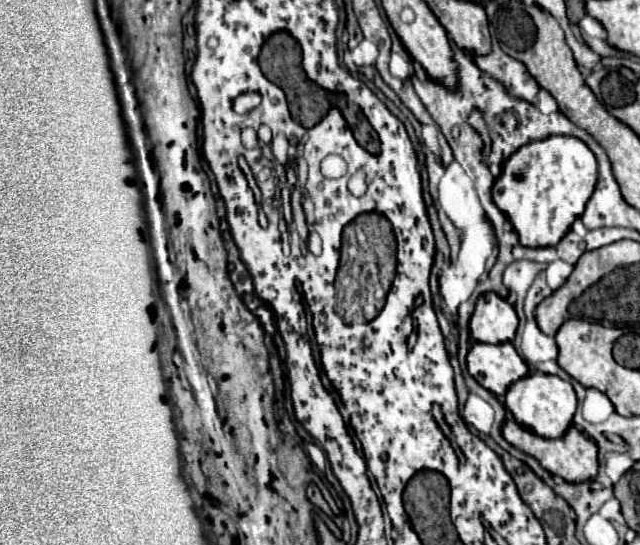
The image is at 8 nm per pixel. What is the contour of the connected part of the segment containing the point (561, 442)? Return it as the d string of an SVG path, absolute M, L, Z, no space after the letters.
M506 420L502 426L502 436L518 450L536 458L542 464L542 468L546 468L550 474L558 474L566 482L586 482L598 474L598 446L592 442L592 438L586 438L576 426L570 426L564 436L550 440L550 438L540 438L538 434L522 428L514 420Z

